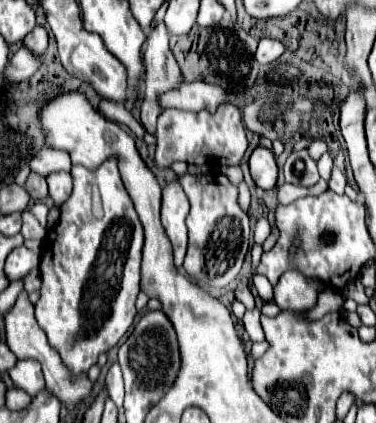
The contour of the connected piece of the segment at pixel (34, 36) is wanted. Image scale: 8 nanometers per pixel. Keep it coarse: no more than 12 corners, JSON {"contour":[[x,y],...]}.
{"contour":[[36,26],[26,38],[36,54],[48,48],[48,32],[44,26]]}

